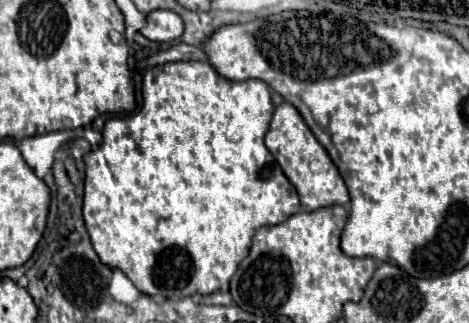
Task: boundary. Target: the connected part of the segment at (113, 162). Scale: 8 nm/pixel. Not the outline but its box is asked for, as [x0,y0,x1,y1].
[82,61,300,301]

